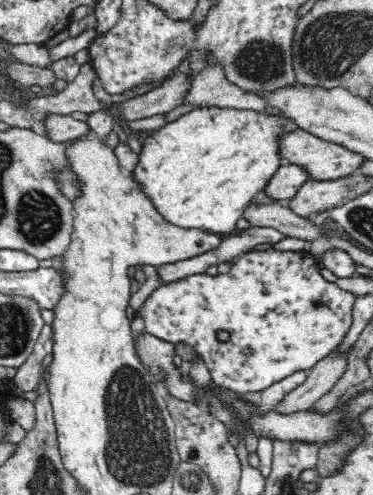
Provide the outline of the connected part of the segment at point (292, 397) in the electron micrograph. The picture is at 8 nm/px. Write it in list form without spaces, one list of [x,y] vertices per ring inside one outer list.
[[[346,354],[328,355],[317,361],[306,376],[302,384],[284,396],[278,402],[272,412],[281,416],[292,416],[296,412],[304,412],[310,409],[324,394],[330,393],[332,386],[338,382],[338,378],[346,370]]]

